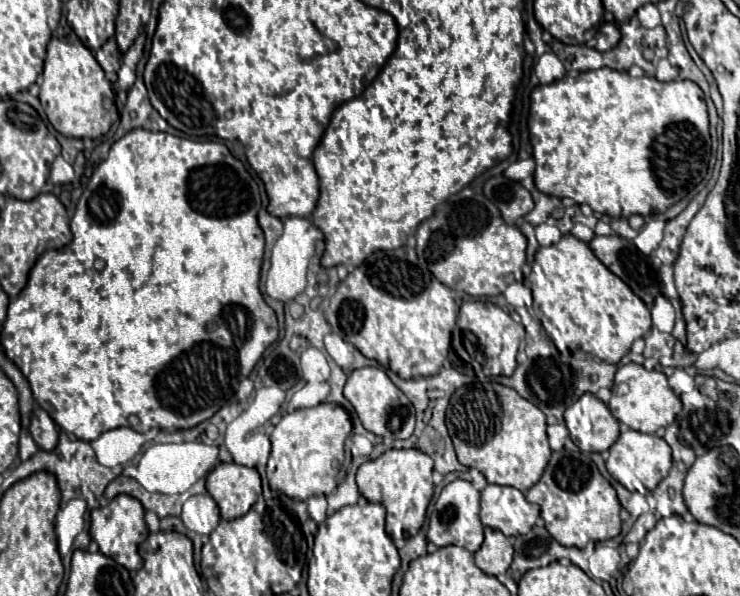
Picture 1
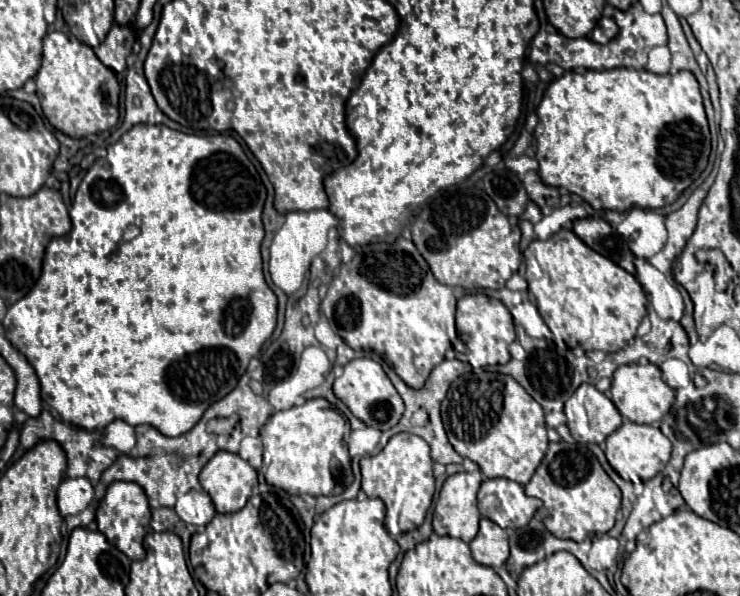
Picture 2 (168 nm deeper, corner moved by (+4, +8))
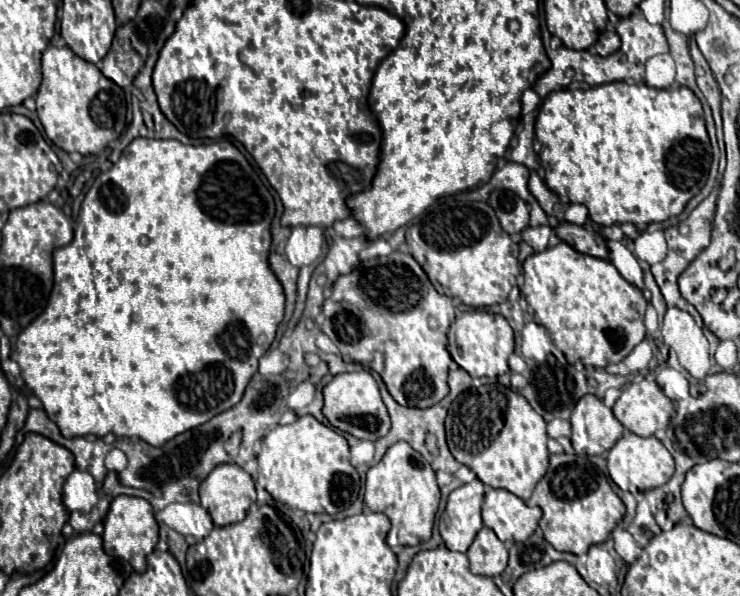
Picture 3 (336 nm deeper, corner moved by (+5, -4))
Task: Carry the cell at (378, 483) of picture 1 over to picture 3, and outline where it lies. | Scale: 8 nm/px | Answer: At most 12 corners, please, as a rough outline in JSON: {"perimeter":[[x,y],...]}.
{"perimeter":[[408,442],[368,470],[364,502],[390,518],[386,542],[430,540],[436,474]]}

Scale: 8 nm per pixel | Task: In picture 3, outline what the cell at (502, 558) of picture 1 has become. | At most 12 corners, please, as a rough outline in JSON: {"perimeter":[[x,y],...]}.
{"perimeter":[[486,526],[466,556],[472,574],[502,574],[508,562],[504,542]]}

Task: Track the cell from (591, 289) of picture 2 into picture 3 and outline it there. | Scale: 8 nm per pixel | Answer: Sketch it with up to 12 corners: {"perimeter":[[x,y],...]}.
{"perimeter":[[566,242],[526,258],[536,324],[582,364],[622,362],[648,302]]}

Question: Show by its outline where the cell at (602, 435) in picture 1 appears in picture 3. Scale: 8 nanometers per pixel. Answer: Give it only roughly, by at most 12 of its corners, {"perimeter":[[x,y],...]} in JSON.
{"perimeter":[[596,396],[572,412],[578,454],[604,454],[624,426]]}

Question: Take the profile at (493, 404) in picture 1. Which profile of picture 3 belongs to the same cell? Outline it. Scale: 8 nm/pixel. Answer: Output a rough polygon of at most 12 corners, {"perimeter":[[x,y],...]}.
{"perimeter":[[502,384],[462,392],[452,456],[528,500],[548,470],[544,418]]}

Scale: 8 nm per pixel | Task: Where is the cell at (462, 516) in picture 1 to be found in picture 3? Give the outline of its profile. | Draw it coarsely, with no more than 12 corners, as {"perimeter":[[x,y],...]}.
{"perimeter":[[476,478],[448,496],[440,536],[466,552],[484,526],[484,484]]}

